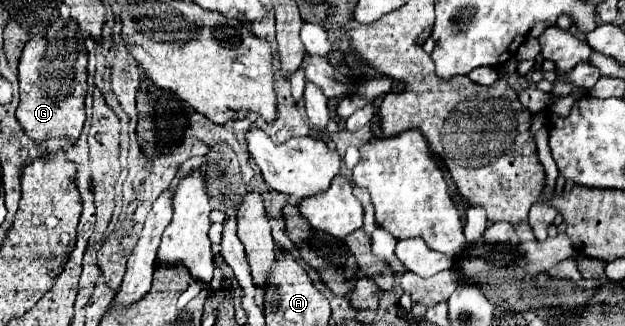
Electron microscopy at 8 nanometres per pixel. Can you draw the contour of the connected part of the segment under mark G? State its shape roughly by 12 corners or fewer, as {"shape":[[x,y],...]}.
{"shape":[[75,20],[31,36],[17,120],[43,144],[77,142],[87,48]]}

